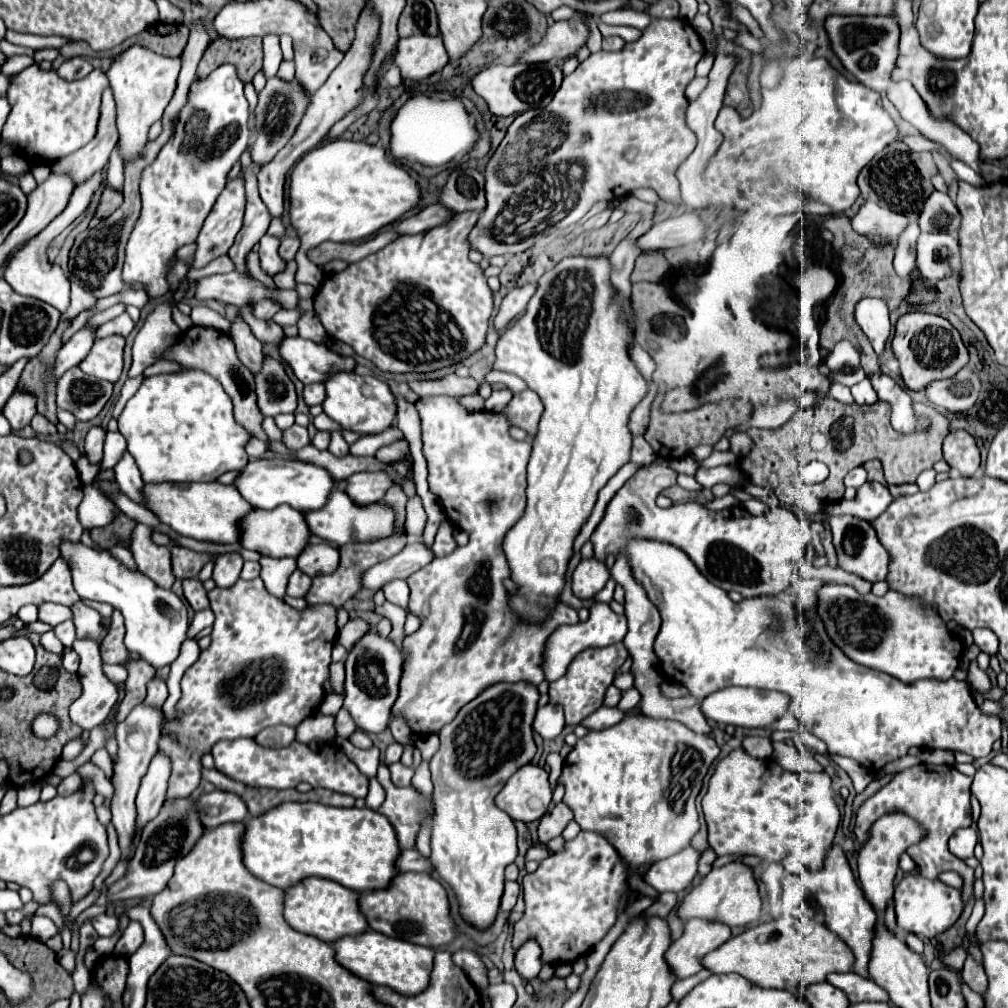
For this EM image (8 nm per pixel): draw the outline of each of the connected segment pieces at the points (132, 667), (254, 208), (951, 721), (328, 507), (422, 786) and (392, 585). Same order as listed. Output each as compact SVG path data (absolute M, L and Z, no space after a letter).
M131 660L125 668L129 670L129 698L123 698L119 704L119 712L115 716L117 722L125 720L131 708L145 700L145 684L155 676L155 668L145 660Z
M251 166L241 170L241 178L245 182L245 196L247 196L247 206L245 206L245 216L243 216L243 226L235 236L233 246L229 248L227 256L235 264L235 272L245 274L245 256L251 252L251 246L257 244L257 240L267 232L267 226L271 222L269 212L265 212L265 204L261 204L259 192L257 192L257 178Z
M631 538L625 544L623 554L627 554L635 580L641 582L647 598L661 614L661 628L653 650L659 658L665 678L669 682L683 684L697 700L725 686L751 686L787 694L791 698L791 714L805 726L807 732L821 738L829 746L829 752L849 756L869 772L877 772L887 762L905 756L911 746L961 750L975 758L983 758L991 754L993 742L1001 738L999 718L979 712L967 682L951 678L947 682L921 680L903 684L885 672L853 664L853 660L849 660L837 646L829 642L823 624L821 632L817 632L817 642L809 644L799 630L801 618L795 604L787 604L777 596L759 596L733 602L725 590L711 584L697 570L691 558L673 544L647 538Z
M333 490L323 508L305 510L303 516L305 516L305 522L307 522L309 530L315 536L319 536L327 542L335 542L337 546L343 546L343 544L349 544L349 542L373 540L373 538L389 536L393 532L393 512L391 512L391 508L387 508L383 504L357 508L357 504L353 504L349 500L349 496L345 496L345 492L341 492L341 490Z
M423 760L417 768L415 768L415 776L413 776L413 786L421 792L421 794L431 794L433 792L433 784L431 784L431 772L429 772L429 762Z
M393 580L393 582L389 582L389 584L383 588L383 592L385 592L385 598L387 598L389 602L393 602L393 604L405 608L405 610L409 608L409 606L407 606L407 604L409 604L409 586L407 586L405 580Z

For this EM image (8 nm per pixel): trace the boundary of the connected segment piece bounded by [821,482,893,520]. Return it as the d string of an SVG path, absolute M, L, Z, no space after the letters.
M865 482L855 498L851 500L837 500L831 504L825 504L821 508L821 514L827 516L841 516L841 514L849 514L861 520L875 520L889 504L893 502L893 496L889 494L887 486L879 484L879 482Z

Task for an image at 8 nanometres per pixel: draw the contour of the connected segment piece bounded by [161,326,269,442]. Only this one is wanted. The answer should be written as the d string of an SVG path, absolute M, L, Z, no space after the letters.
M193 326L189 328L187 332L183 332L179 336L179 340L169 346L163 354L161 354L163 360L173 360L177 364L181 364L183 368L197 368L197 370L203 370L207 374L211 374L215 380L221 382L221 386L225 388L225 392L229 394L229 398L233 400L233 406L235 406L235 420L239 424L243 424L245 428L249 428L249 432L253 432L255 438L263 440L263 442L269 442L267 434L263 432L261 428L261 422L263 422L263 414L257 406L257 396L255 396L255 380L253 380L253 374L241 364L241 360L237 358L235 354L235 344L231 340L229 334L225 332L219 332L215 328L203 328L203 326Z

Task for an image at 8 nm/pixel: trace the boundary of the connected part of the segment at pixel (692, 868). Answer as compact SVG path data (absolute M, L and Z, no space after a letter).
M687 846L675 856L653 864L649 872L645 874L645 882L651 884L659 894L661 892L681 892L691 886L697 874L699 856L701 852L697 852L693 846Z

